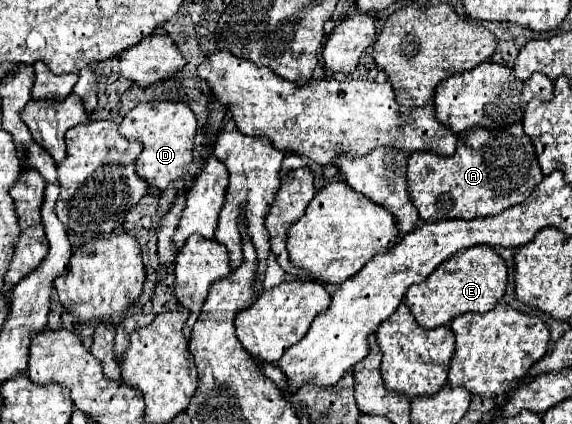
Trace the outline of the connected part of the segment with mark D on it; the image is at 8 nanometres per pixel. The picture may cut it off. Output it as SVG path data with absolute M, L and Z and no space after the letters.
M148 102L138 104L126 114L120 124L120 132L128 140L138 140L144 144L136 160L138 176L142 176L148 186L164 190L168 188L168 184L180 180L186 174L186 168L192 162L194 136L198 132L198 124L192 110L182 102Z

